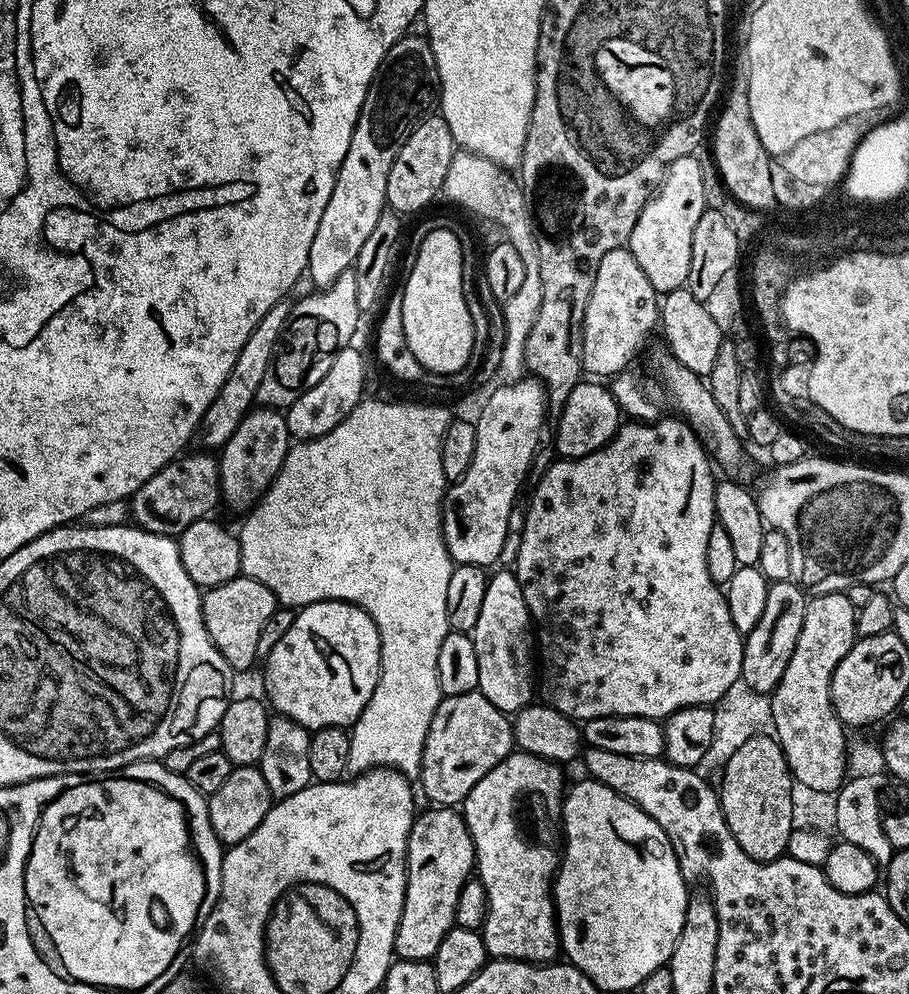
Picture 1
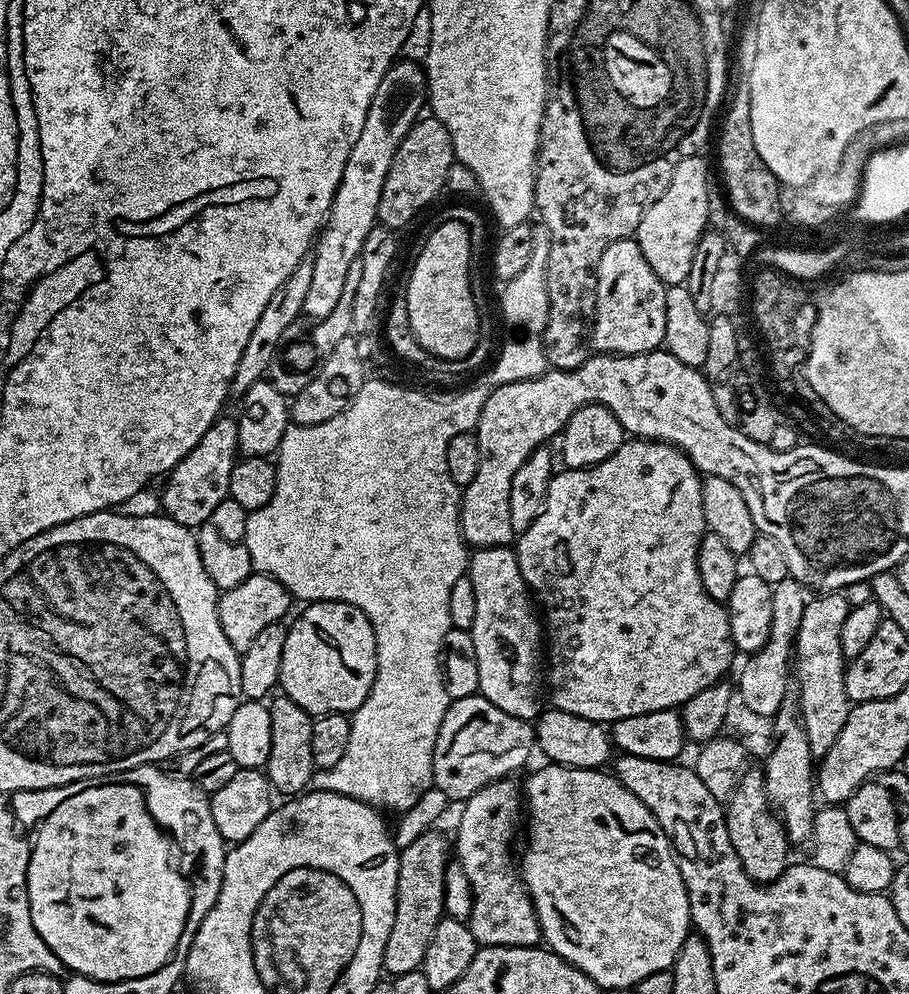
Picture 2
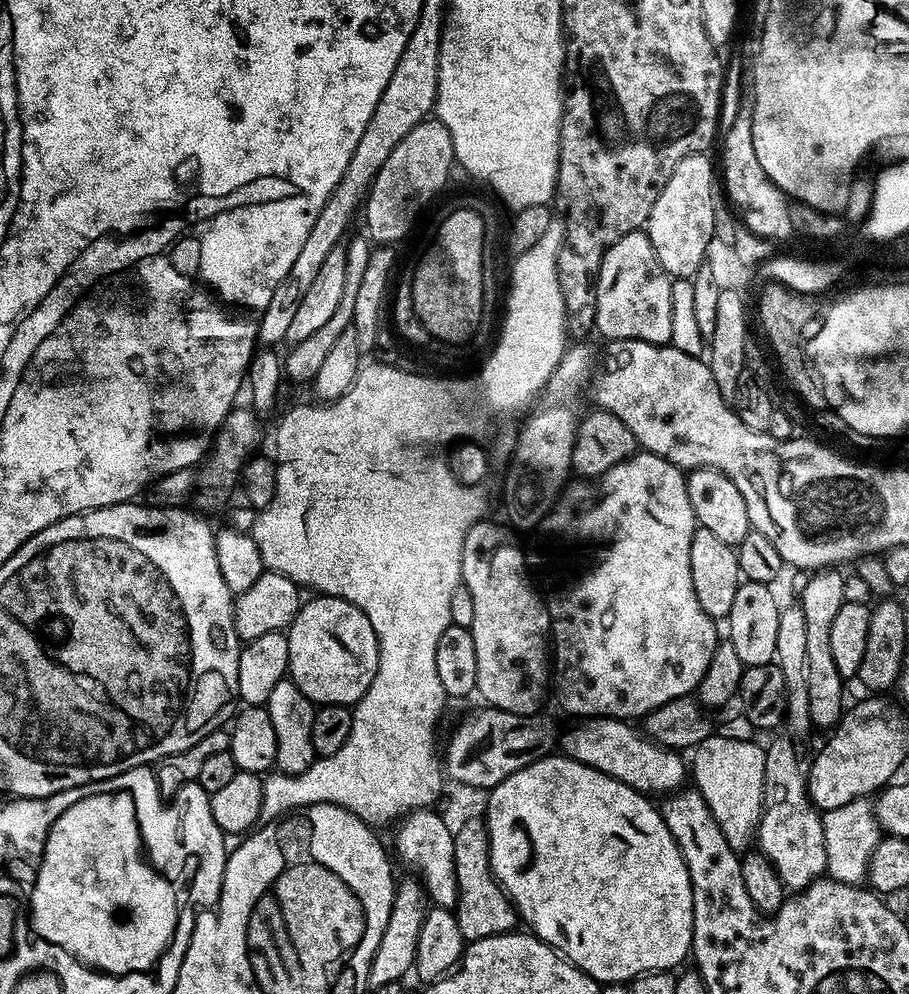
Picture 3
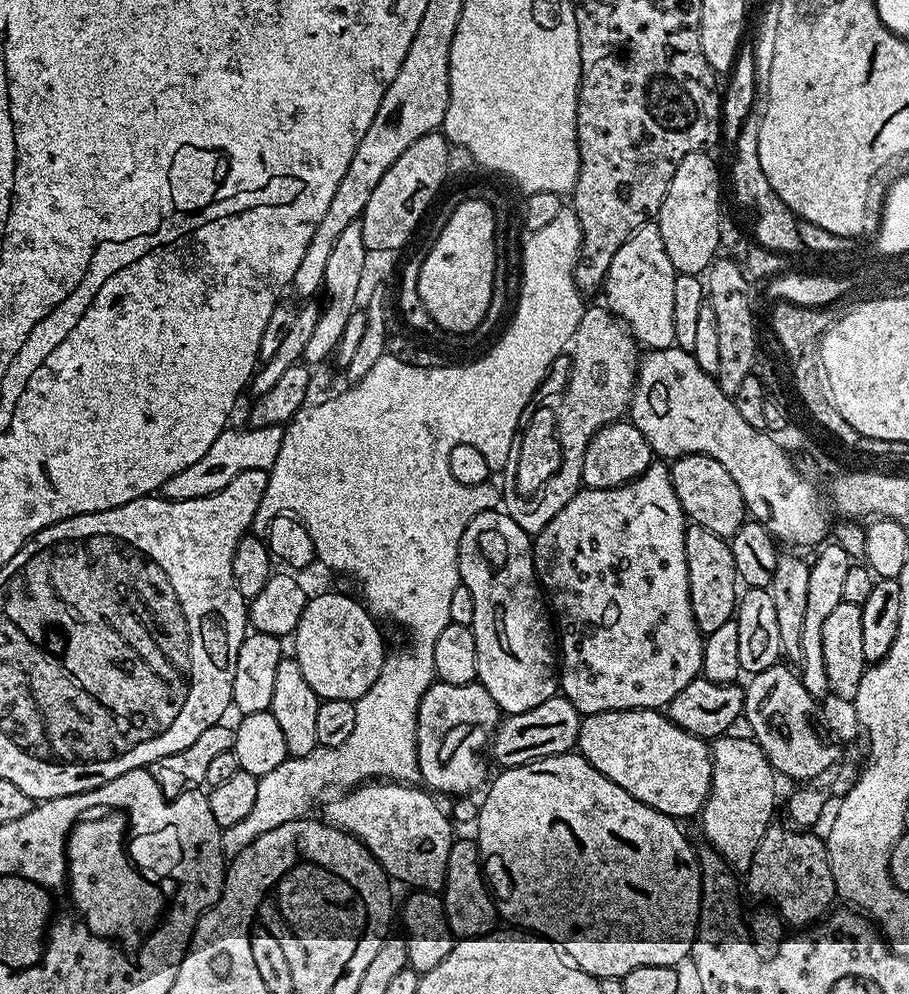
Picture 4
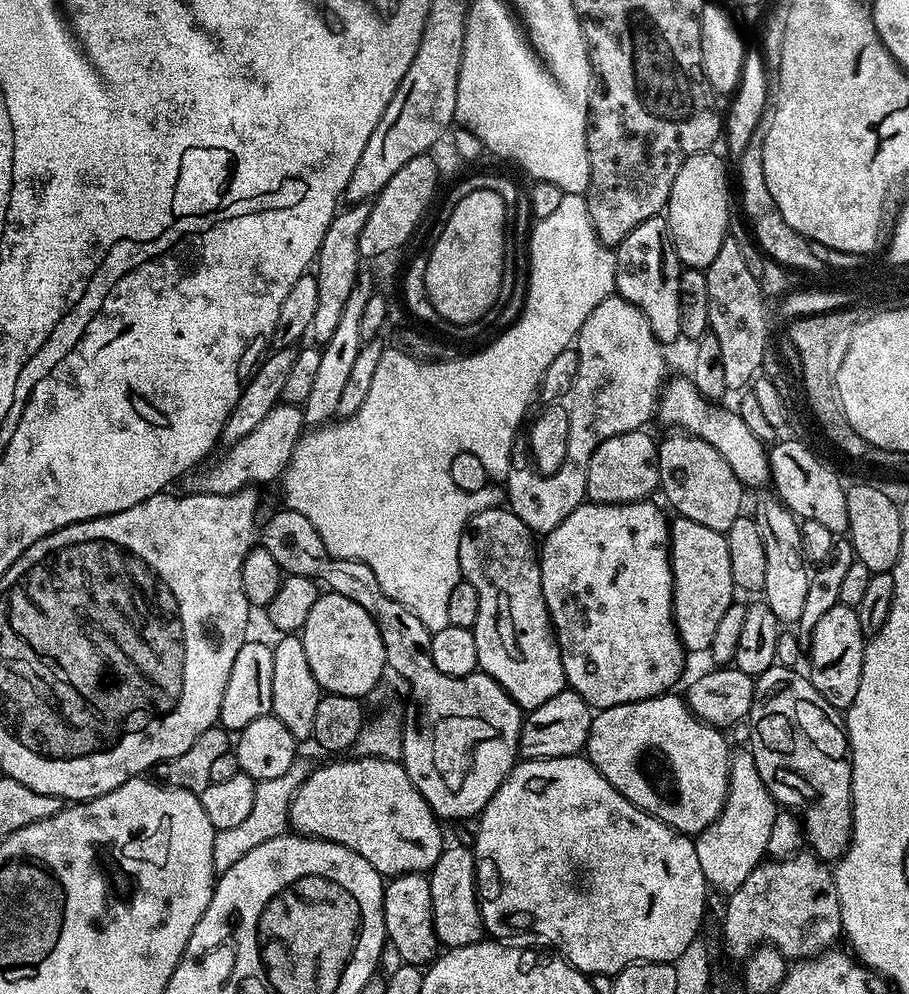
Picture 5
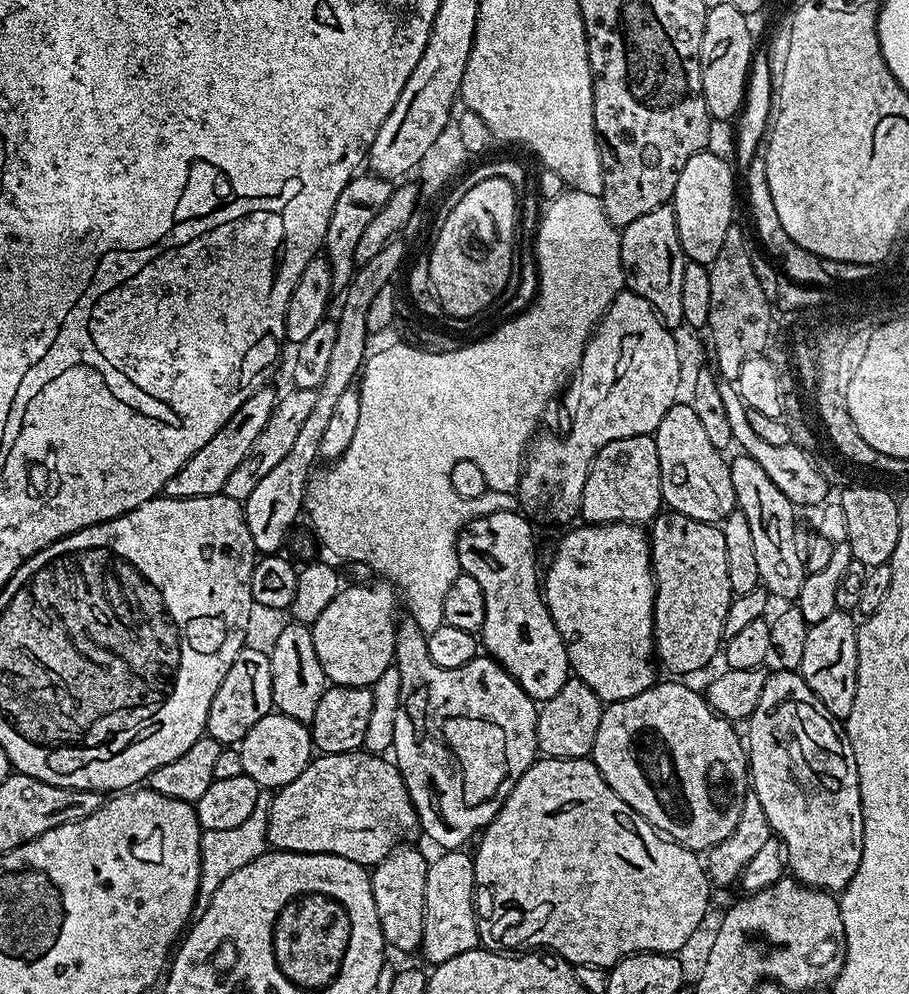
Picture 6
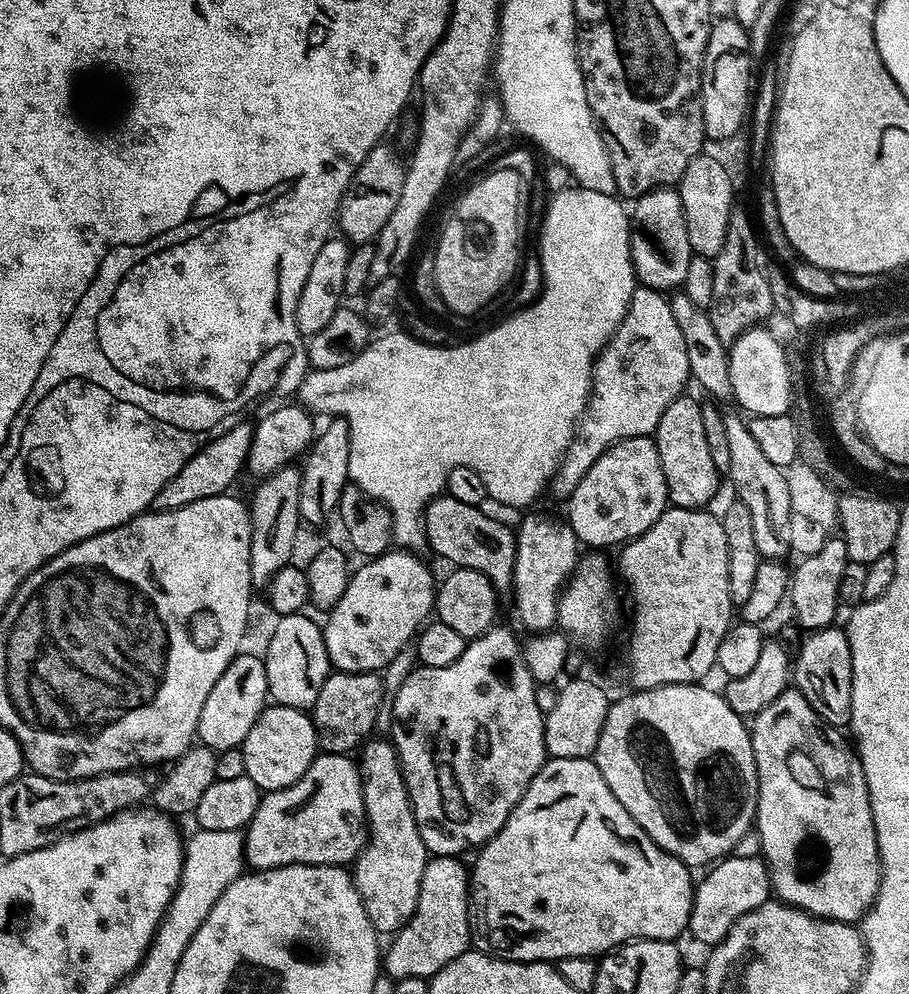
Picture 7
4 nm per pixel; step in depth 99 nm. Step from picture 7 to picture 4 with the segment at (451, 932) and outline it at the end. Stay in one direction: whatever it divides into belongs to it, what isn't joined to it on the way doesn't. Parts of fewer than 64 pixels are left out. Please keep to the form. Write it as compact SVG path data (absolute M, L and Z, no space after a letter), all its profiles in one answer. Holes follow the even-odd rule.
M453 839L450 858L446 862L446 878L442 889L446 922L456 940L469 940L489 935L498 924L498 913L485 881L475 839Z

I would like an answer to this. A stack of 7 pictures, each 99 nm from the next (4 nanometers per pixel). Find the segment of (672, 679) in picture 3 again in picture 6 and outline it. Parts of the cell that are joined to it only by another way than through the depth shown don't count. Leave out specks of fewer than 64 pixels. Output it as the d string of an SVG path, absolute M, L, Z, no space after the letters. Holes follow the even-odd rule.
M590 524L573 527L560 540L548 573L542 576L544 603L562 634L569 669L575 679L586 682L605 705L634 698L657 683L656 639L652 637L652 611L656 582L652 574L650 536L635 524Z

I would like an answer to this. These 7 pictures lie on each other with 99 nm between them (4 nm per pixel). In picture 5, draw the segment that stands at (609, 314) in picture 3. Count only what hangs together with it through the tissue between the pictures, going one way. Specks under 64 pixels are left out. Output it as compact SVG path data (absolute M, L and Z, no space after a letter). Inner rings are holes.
M663 215L646 218L615 249L616 254L616 292L626 302L638 306L650 322L661 345L669 346L681 339L682 314L680 313L680 291L678 282L682 262L676 257L672 236L668 233L668 221Z

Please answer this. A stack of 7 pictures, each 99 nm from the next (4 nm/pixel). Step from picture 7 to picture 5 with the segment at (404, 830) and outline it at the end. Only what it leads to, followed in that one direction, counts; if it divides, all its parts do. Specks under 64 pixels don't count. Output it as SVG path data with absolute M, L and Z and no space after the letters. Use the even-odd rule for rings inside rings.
M409 874L387 881L384 890L384 934L387 943L392 944L394 950L398 950L400 959L405 964L428 966L436 959L438 941L434 930L434 910L427 875Z

